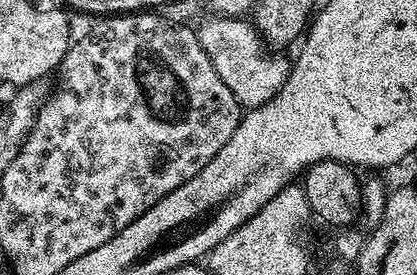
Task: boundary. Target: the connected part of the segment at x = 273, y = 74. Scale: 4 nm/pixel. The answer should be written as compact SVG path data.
M207 17L202 27L197 27L196 33L208 60L212 60L212 68L216 68L216 76L224 80L228 92L236 96L239 106L253 108L272 100L276 92L290 75L292 65L285 53L275 52L263 42L257 30L247 28L238 22L220 22Z

